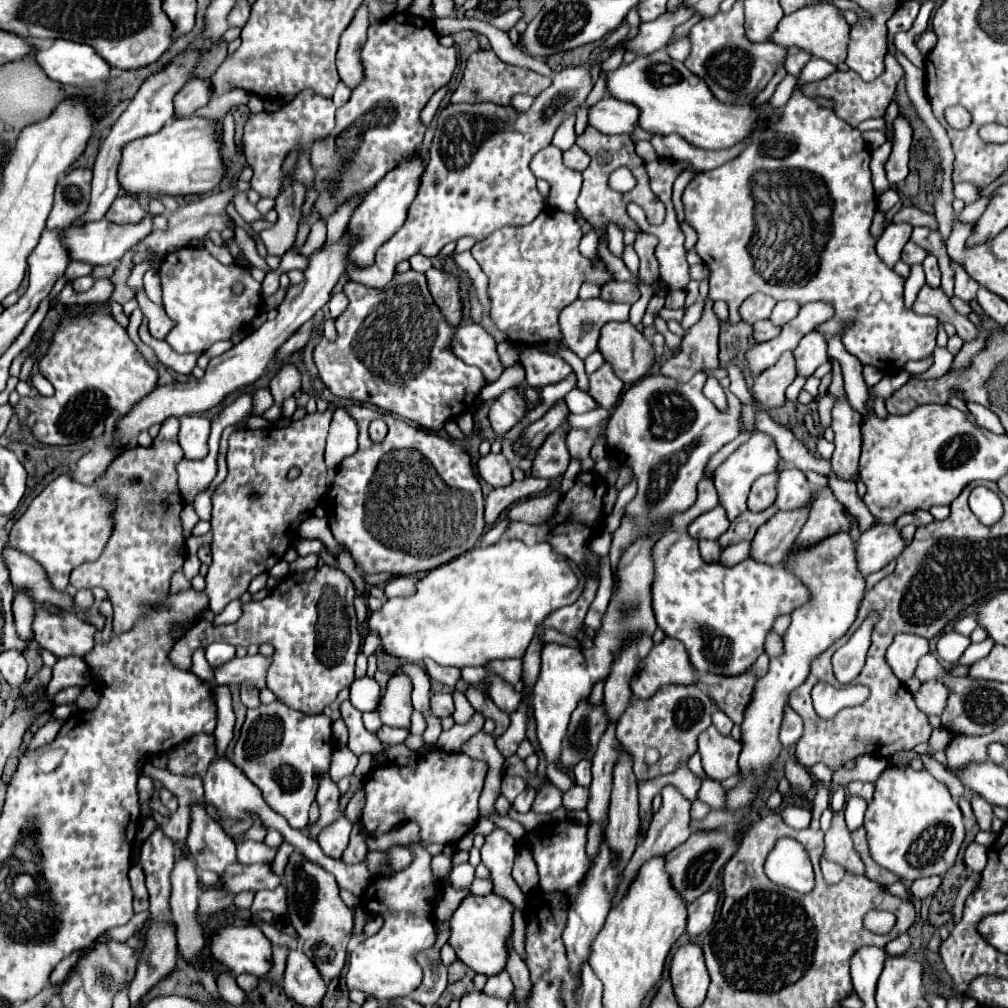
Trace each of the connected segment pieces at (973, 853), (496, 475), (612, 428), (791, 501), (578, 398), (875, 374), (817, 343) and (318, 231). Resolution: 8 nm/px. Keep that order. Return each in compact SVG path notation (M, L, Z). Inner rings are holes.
M969 843L969 847L965 849L965 865L973 871L973 873L981 873L987 865L987 847L979 845L979 843Z
M489 453L489 455L481 457L477 461L477 473L481 479L485 479L493 487L507 487L509 483L513 483L511 465L503 453L499 453L499 455Z
M661 373L645 375L645 379L639 379L637 383L625 387L621 393L621 399L617 401L607 427L607 447L611 451L611 437L613 437L613 451L623 465L629 465L633 469L633 475L637 477L639 491L635 499L627 505L627 513L635 515L639 525L645 523L659 523L663 517L689 509L697 499L697 483L703 479L703 469L707 459L717 453L723 445L733 441L741 433L741 403L739 399L725 391L727 395L727 409L717 409L705 395L701 393L703 387L701 373L693 375L693 379L681 383L677 379L669 379Z
M785 469L779 475L779 481L777 481L775 507L781 509L781 511L801 507L811 495L809 489L811 489L811 485L807 483L807 479L805 479L805 475L801 471Z
M579 389L569 391L564 400L573 414L582 414L596 407L596 401L588 393L581 393Z
M863 366L862 375L868 387L877 384L883 378L883 372L870 366Z
M811 331L809 335L805 335L795 349L795 361L797 373L803 377L811 377L819 365L829 361L825 335L821 335L821 331Z
M315 221L311 225L311 233L305 241L303 247L297 249L299 255L309 255L309 251L315 251L317 247L321 247L325 243L325 235L327 235L327 227L325 227L325 221Z

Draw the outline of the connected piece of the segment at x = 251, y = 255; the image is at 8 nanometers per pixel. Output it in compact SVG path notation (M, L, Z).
M241 227L235 229L235 239L239 248L244 253L244 256L252 265L262 269L265 273L272 271L272 269L266 264L264 258L258 254L253 240Z

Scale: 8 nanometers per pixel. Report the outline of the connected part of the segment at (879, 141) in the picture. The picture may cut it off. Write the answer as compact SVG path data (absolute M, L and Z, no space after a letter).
M867 131L867 133L863 133L863 139L869 145L869 149L877 149L879 145L883 145L887 141L883 131Z

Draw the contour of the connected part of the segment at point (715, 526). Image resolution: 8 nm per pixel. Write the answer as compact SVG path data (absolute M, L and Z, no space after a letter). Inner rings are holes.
M721 505L699 515L691 525L689 525L689 535L695 539L717 539L723 535L729 527L729 519L725 519L725 511L721 511Z

